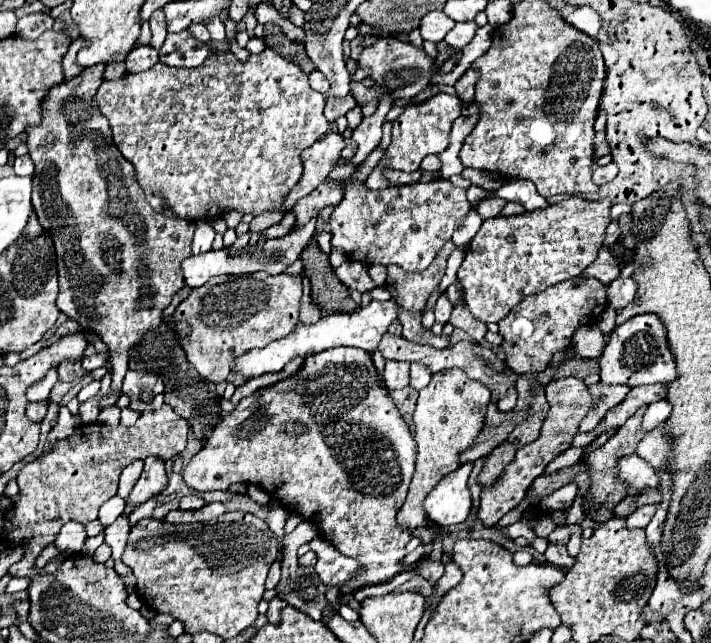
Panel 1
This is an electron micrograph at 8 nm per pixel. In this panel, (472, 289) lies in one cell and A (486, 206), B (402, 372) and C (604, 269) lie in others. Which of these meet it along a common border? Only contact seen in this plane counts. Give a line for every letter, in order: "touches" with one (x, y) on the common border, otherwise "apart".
A: touches (493, 216)
B: apart
C: touches (593, 261)

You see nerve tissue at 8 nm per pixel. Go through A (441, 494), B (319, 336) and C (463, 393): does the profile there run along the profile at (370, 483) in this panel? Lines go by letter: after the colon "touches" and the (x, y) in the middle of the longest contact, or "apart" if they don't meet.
A: apart
B: touches (346, 345)
C: touches (407, 489)

